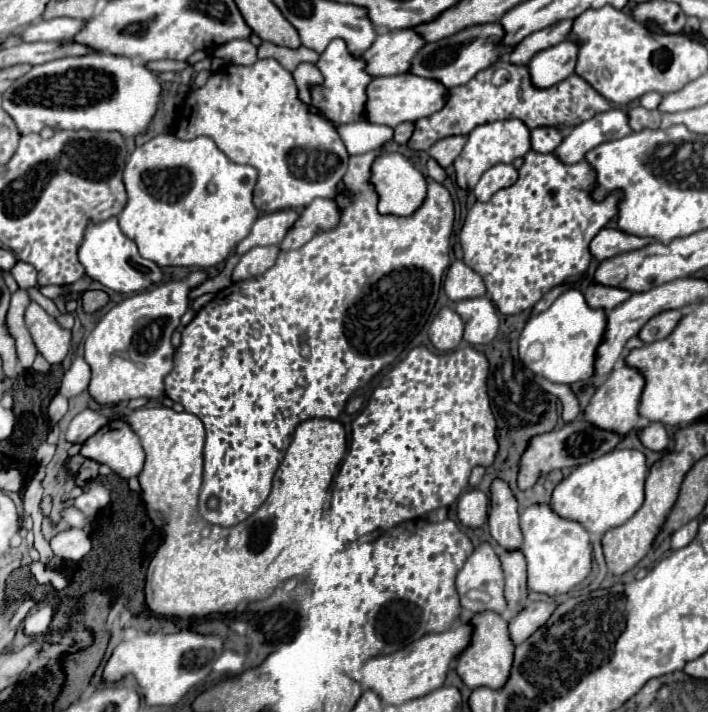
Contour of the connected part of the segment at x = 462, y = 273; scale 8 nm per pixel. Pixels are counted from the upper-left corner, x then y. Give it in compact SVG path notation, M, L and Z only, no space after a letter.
M463 261L451 263L451 267L445 273L443 289L445 289L445 295L453 301L485 295L485 283L481 275L475 273L471 267L467 267Z

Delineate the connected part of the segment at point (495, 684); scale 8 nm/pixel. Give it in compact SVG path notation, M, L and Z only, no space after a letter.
M475 613L467 623L473 627L473 631L471 631L469 645L457 657L457 667L455 667L457 675L471 689L481 685L491 689L503 687L513 663L513 643L509 637L507 619L501 617L499 613Z

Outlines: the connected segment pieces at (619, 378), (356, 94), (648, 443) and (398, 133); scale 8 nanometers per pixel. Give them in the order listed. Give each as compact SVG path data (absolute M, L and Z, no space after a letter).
M619 367L611 371L607 381L597 387L589 405L583 411L583 417L591 421L591 425L599 425L599 429L615 429L615 433L629 433L639 423L639 397L643 389L643 375L633 367Z
M335 39L321 53L321 59L317 61L317 67L323 73L323 85L313 89L313 93L311 93L313 105L317 105L321 109L321 113L333 123L361 121L363 119L363 107L365 107L365 101L367 101L365 87L371 81L371 77L365 73L365 61L351 55L345 47L345 41Z
M649 423L643 427L643 433L639 433L639 439L641 443L647 447L647 449L653 449L653 451L663 451L667 445L669 445L669 437L667 437L667 431L663 425L659 423Z
M403 123L403 125L397 125L395 131L393 131L393 141L395 143L407 143L409 137L413 133L413 125L411 123Z

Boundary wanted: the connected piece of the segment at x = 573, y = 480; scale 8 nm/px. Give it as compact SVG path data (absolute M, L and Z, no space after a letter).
M613 449L603 457L575 467L551 493L553 511L569 521L581 523L589 533L603 535L607 529L623 525L645 501L643 483L647 477L645 455L637 449Z

